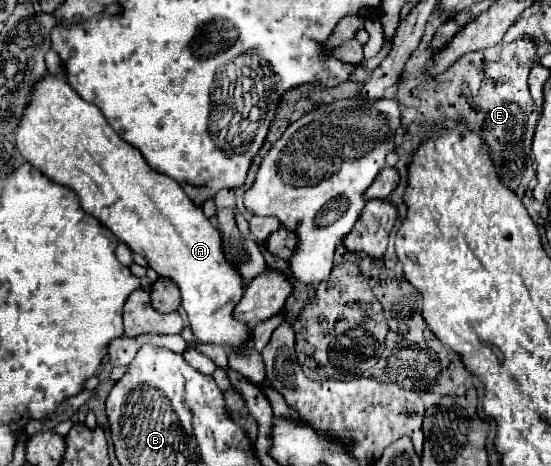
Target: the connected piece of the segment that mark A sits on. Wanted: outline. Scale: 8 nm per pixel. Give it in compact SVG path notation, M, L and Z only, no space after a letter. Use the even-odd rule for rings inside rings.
M64 74L46 76L42 82L38 82L38 88L34 88L30 106L26 106L26 118L22 118L22 126L16 134L16 148L52 182L76 192L82 210L98 218L110 232L114 232L118 240L126 242L132 252L142 254L148 266L158 272L158 276L168 276L178 284L182 292L182 308L186 310L190 328L200 342L222 344L226 348L248 344L248 326L232 318L232 310L242 298L244 282L226 262L222 254L222 238L216 226L202 214L198 206L194 206L176 180L152 170L140 150L124 142L110 128L102 112L94 104L84 102L68 86Z

